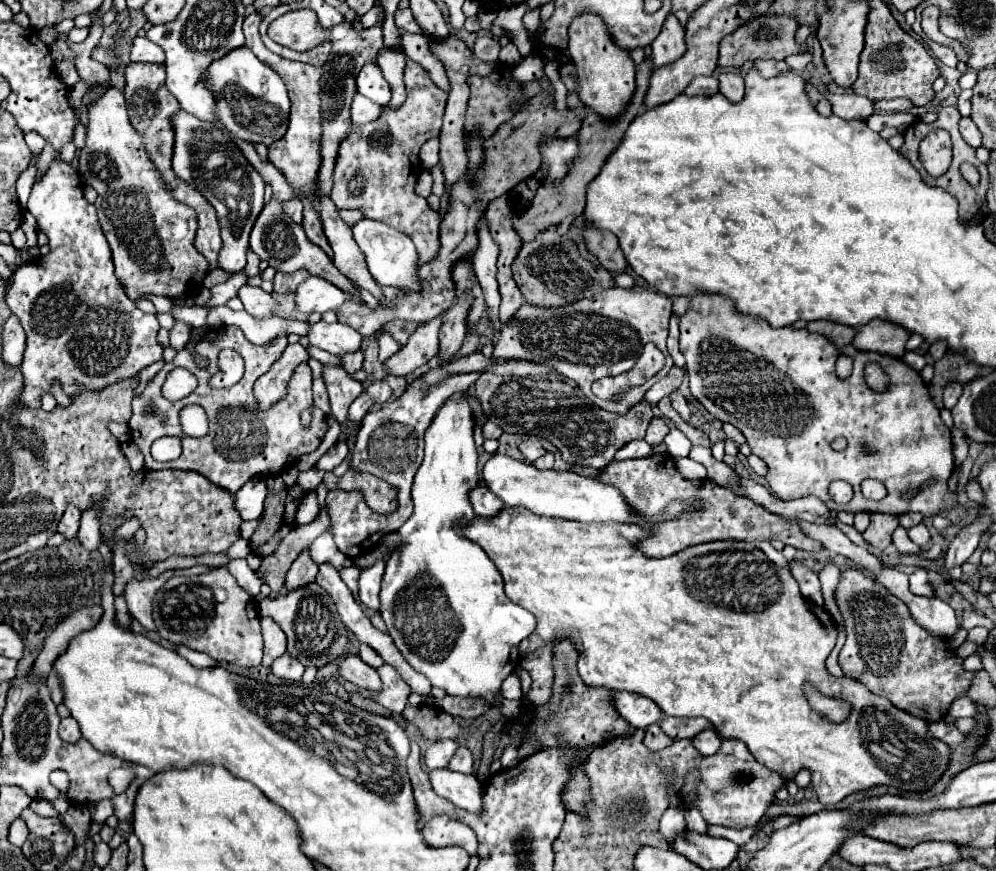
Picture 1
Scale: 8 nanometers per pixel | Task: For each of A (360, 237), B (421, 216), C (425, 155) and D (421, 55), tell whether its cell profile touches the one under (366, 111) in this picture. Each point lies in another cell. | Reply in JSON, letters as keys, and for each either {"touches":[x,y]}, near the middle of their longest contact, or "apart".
{"A":"apart","B":{"touches":[368,121]},"C":"apart","D":"apart"}

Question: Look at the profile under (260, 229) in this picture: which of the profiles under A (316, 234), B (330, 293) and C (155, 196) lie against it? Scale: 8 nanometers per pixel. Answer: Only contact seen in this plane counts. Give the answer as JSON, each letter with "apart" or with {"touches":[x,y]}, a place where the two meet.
{"A":{"touches":[314,242]},"B":{"touches":[332,283]},"C":"apart"}

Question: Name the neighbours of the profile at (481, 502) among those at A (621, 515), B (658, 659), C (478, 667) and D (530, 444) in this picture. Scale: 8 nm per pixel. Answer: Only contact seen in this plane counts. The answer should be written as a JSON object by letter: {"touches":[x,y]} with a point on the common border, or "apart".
{"A":{"touches":[493,493]},"B":{"touches":[490,515]},"C":{"touches":[468,497]},"D":"apart"}

